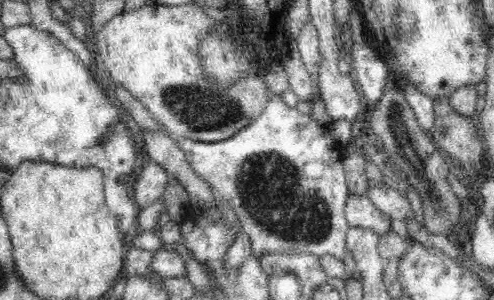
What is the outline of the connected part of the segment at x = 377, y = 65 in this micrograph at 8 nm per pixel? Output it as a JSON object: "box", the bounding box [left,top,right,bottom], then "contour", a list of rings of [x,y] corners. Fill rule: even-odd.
{"box":[349,41,389,101],"contour":[[[356,41],[353,43],[353,51],[351,53],[353,63],[351,65],[349,76],[352,77],[352,83],[365,83],[361,85],[361,91],[367,95],[367,99],[371,101],[379,101],[381,99],[381,85],[379,87],[371,87],[371,83],[379,81],[383,83],[389,71],[385,71],[385,64],[377,51],[373,50],[369,43]]]}

